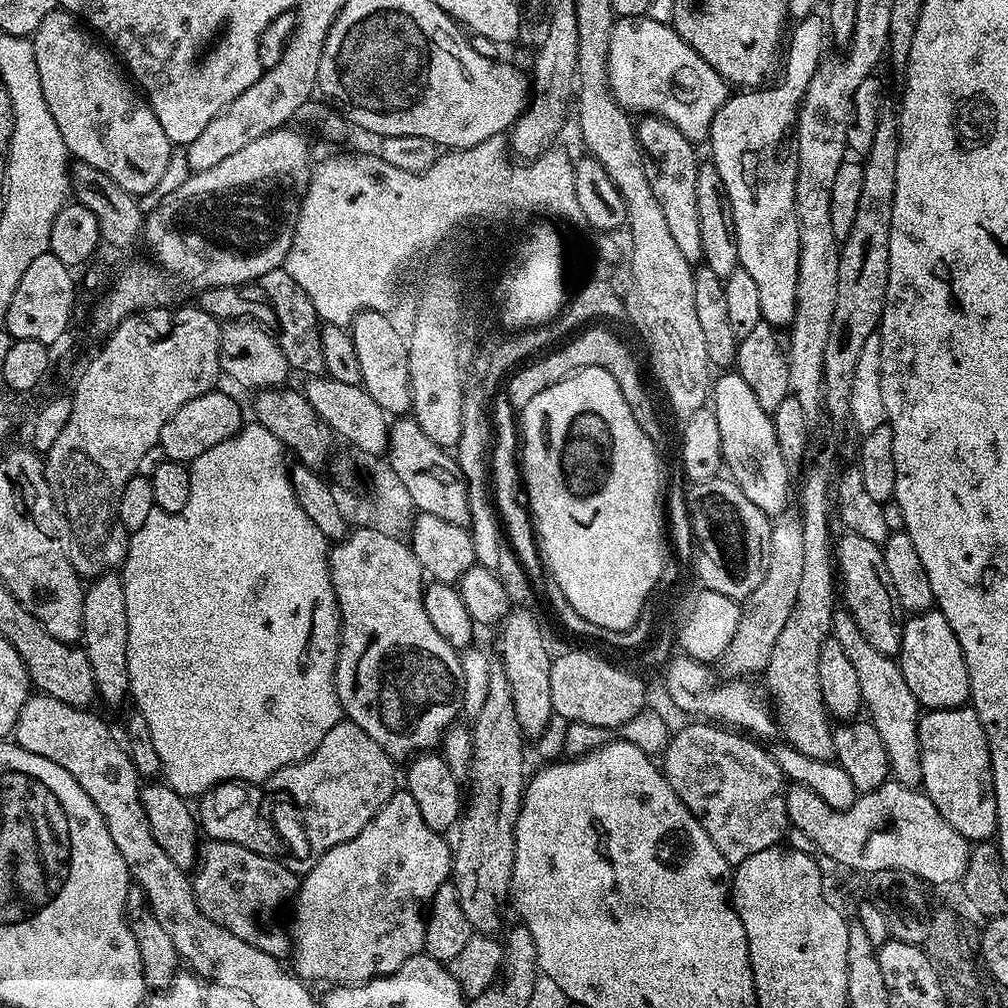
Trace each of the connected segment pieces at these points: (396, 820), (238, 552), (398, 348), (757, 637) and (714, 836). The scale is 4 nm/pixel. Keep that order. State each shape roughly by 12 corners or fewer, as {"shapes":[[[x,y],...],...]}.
{"shapes":[[[393,792],[303,873],[290,961],[365,984],[424,952],[454,852]],[[255,422],[128,537],[128,691],[185,798],[342,719],[330,542]],[[383,312],[350,325],[360,384],[389,417],[412,410],[408,342]],[[773,523],[770,562],[718,668],[763,673],[798,598],[802,526]],[[712,722],[671,737],[662,771],[728,864],[790,828],[779,762]]]}

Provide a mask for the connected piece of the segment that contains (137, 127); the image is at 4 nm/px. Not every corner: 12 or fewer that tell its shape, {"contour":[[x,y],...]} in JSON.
{"contour":[[77,17],[30,39],[76,160],[131,196],[172,161],[147,99]]}

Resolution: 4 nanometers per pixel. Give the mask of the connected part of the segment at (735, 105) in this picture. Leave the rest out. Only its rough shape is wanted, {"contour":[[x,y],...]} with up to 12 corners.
{"contour":[[813,69],[729,95],[707,143],[763,323],[791,325],[796,113]]}

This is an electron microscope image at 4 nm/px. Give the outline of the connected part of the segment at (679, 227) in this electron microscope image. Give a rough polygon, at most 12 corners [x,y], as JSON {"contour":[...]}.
{"contour":[[660,116],[635,126],[682,258],[699,265],[697,145]]}

